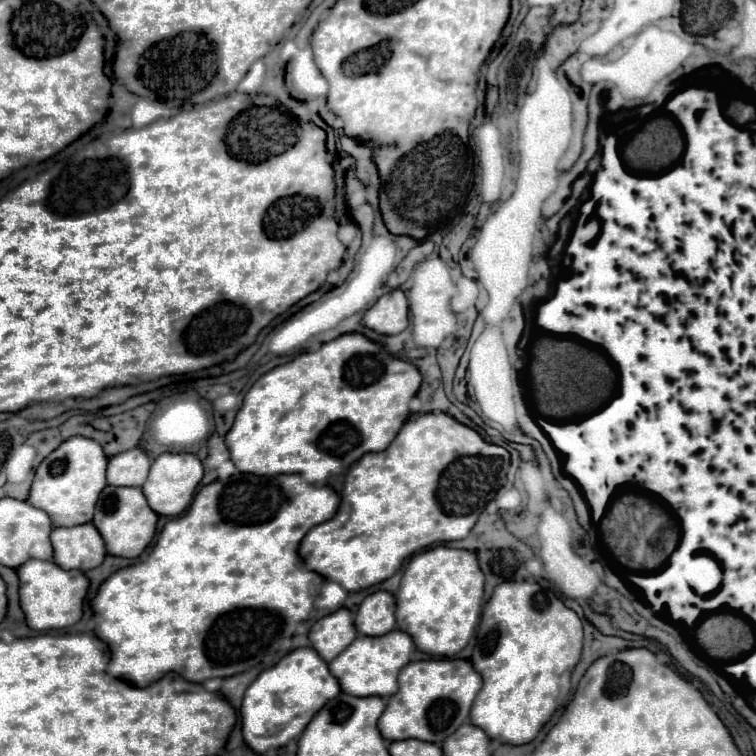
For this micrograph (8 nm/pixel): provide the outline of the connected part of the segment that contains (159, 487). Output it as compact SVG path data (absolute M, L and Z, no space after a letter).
M163 453L151 465L149 477L143 485L143 495L147 497L149 507L157 515L175 517L175 515L181 515L191 505L191 499L193 499L201 479L203 479L203 465L197 455L193 455L193 453Z

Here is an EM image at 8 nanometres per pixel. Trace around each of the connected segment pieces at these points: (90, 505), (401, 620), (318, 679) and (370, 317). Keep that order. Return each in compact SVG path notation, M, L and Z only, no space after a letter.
M71 437L63 441L37 467L29 503L47 511L55 527L75 527L91 523L95 503L101 491L107 487L107 463L109 457L103 453L103 447L97 441L87 437Z
M439 545L413 555L397 593L397 627L413 637L419 651L453 657L475 633L483 605L483 583L485 577L473 551Z
M313 647L291 651L277 665L263 671L245 691L245 699L241 705L245 743L255 753L265 753L269 747L287 745L291 739L299 737L313 715L339 693L339 681L331 675L329 665Z
M393 289L377 299L377 303L363 315L363 323L383 335L395 335L409 325L409 305L401 289Z

